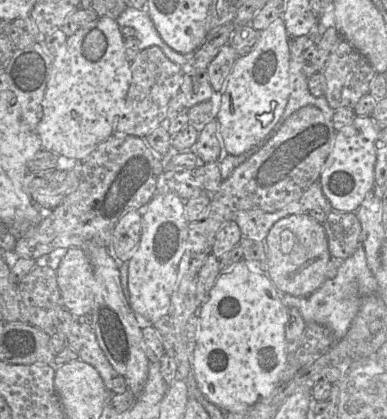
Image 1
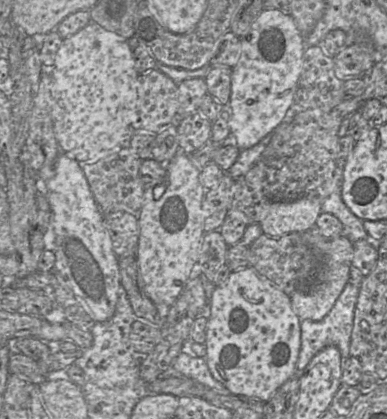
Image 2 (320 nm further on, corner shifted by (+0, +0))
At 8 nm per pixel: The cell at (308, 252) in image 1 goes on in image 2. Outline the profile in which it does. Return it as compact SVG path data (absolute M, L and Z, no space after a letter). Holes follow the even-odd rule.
M344 235L327 239L329 239L327 242L321 243L321 255L319 256L319 265L315 275L306 283L306 286L299 287L290 295L292 308L301 320L321 321L333 308L346 284L349 282L349 273L354 254L353 243Z

